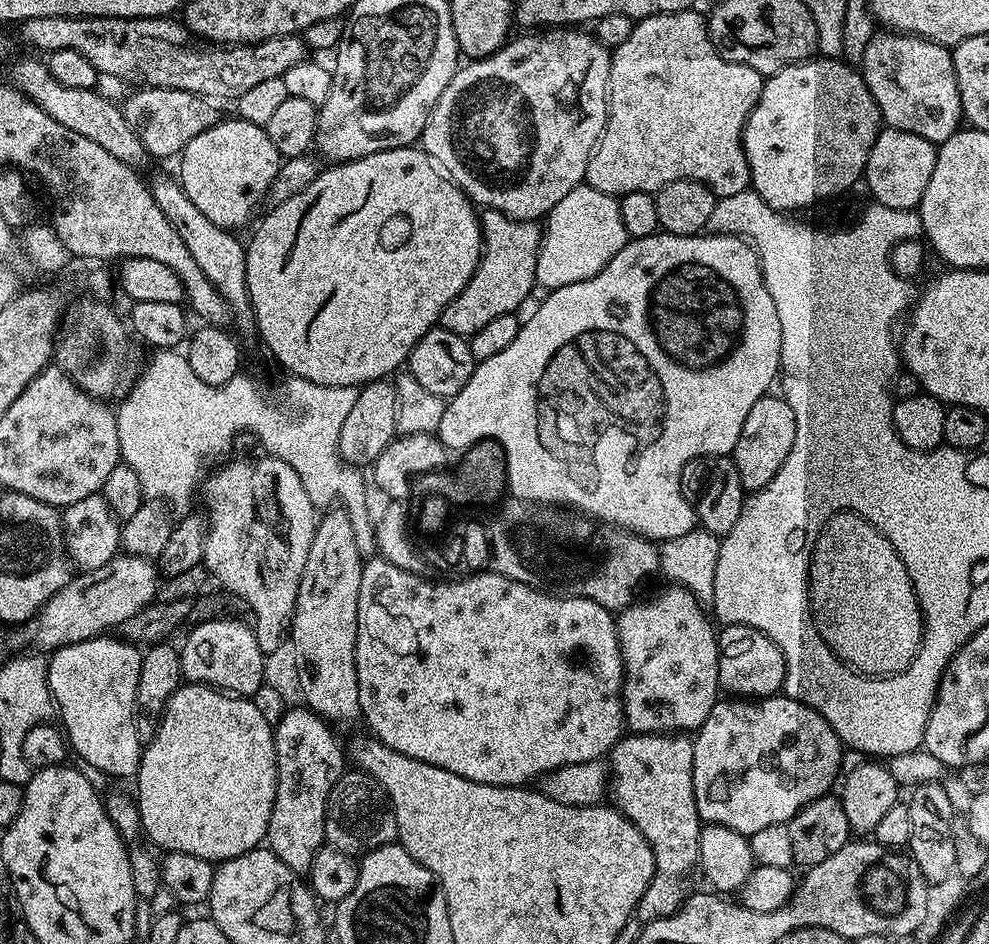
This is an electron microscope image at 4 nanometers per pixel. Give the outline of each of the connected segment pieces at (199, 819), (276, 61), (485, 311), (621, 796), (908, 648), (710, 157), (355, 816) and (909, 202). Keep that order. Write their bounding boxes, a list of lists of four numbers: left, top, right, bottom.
[[134,682,276,862],[14,16,310,102],[438,219,541,338],[606,734,702,917],[808,510,922,678],[584,11,765,198],[324,775,396,857],[862,126,937,212]]

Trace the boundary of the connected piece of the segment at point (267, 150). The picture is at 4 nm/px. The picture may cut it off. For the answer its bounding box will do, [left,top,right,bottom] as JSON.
[178,118,282,230]

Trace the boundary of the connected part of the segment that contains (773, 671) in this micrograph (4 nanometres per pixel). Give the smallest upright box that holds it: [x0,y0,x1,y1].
[718,624,788,698]

